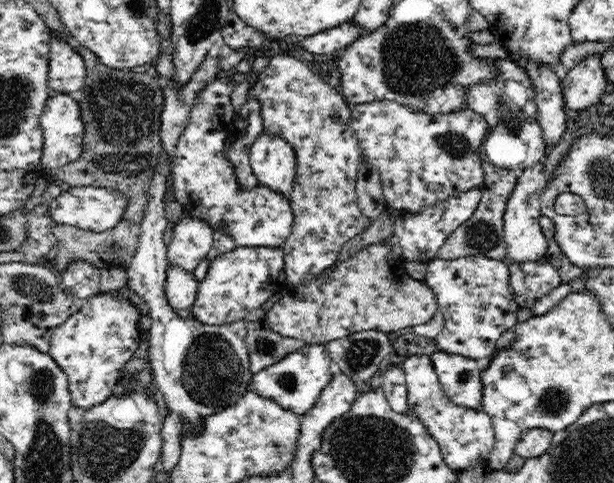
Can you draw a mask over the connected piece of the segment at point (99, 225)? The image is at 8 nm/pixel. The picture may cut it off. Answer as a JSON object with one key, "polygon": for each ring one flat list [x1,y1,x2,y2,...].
{"polygon":[[95,186,63,187,61,193,52,202,48,202,48,214,55,224,102,233,105,230,114,229,123,220,127,204,126,195,119,190]]}

